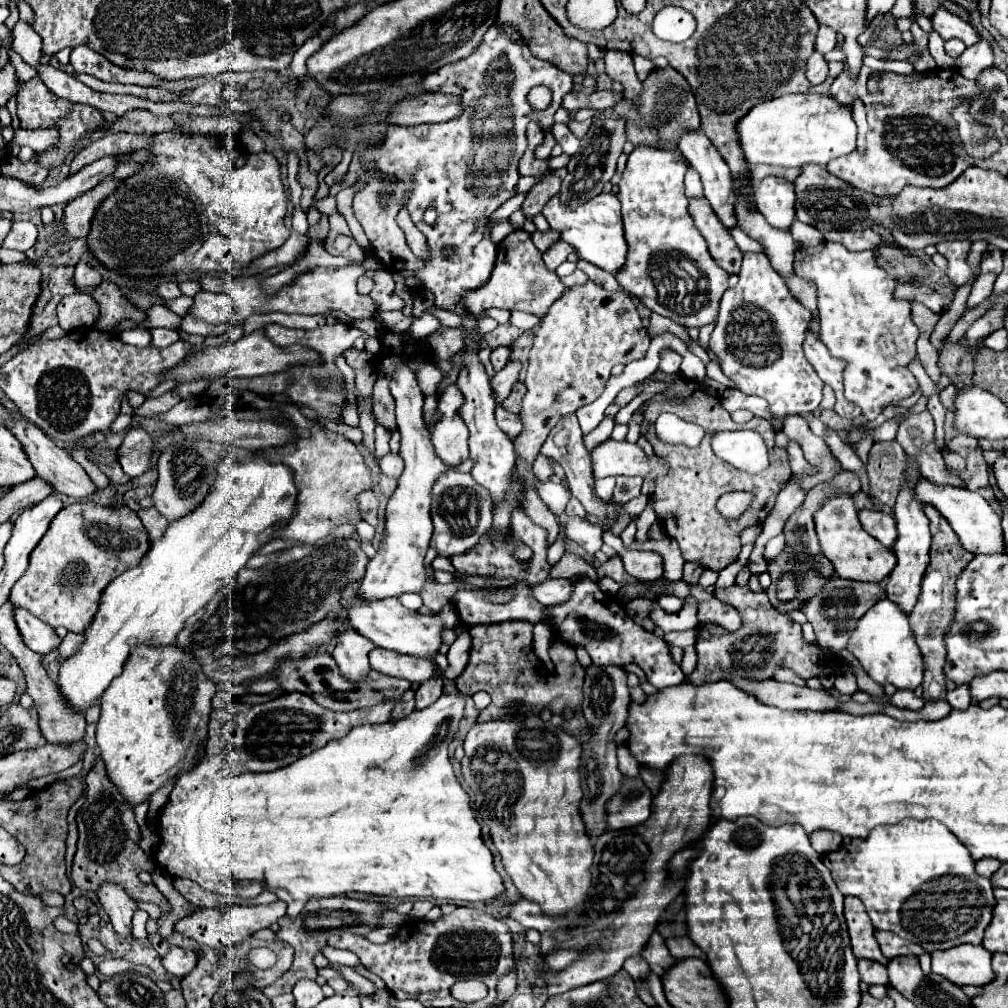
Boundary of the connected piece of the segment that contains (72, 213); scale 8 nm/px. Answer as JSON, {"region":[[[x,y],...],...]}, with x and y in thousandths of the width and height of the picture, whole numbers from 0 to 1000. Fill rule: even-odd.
{"region":[[[102,179],[92,188],[80,192],[64,204],[64,228],[68,236],[84,236],[90,230],[90,218],[102,196],[118,187],[118,179]]]}

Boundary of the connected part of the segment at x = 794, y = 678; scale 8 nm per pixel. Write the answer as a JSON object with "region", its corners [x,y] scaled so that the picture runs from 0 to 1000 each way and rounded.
{"region":[[[773,661],[773,665],[769,665],[767,675],[773,675],[773,677],[785,677],[785,679],[793,679],[793,681],[799,679],[797,673],[793,673],[785,663],[779,663],[779,661]]]}

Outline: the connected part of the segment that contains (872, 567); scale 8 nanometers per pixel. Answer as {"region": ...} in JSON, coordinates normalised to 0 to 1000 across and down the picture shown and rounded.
{"region":[[[842,490],[820,494],[818,500],[807,510],[807,516],[809,516],[809,528],[813,532],[814,548],[826,560],[830,571],[856,575],[856,577],[874,577],[888,563],[890,560],[888,550],[882,544],[876,544],[874,538],[864,534],[852,522],[850,504]]]}

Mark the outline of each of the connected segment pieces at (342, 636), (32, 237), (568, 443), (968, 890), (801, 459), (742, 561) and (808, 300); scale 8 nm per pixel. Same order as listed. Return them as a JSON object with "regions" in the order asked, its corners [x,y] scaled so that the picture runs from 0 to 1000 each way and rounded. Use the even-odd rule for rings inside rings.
{"regions":[[[[340,621],[334,629],[334,641],[330,645],[330,653],[346,677],[360,677],[366,669],[366,645],[372,643],[364,633],[354,629],[348,621]]],[[[13,220],[9,234],[3,240],[3,246],[15,246],[27,250],[37,240],[37,226],[31,220]]],[[[568,411],[562,412],[555,417],[555,421],[551,421],[551,425],[547,427],[547,431],[543,433],[543,438],[539,438],[537,450],[547,452],[549,456],[553,456],[553,458],[559,462],[561,472],[563,472],[563,478],[564,478],[564,486],[566,486],[566,490],[578,500],[578,504],[582,506],[582,510],[588,510],[588,512],[598,514],[598,512],[600,512],[600,498],[594,496],[594,494],[590,492],[590,488],[588,488],[586,454],[584,454],[582,444],[578,442],[576,433],[578,433],[578,429],[576,429],[576,425],[574,425],[574,419],[572,419],[571,413],[568,413]]],[[[898,812],[888,819],[870,819],[852,839],[838,835],[832,839],[832,843],[818,847],[816,855],[824,863],[824,869],[828,871],[828,877],[836,889],[854,891],[870,923],[884,923],[902,935],[914,937],[922,944],[951,937],[973,937],[975,925],[983,915],[987,899],[983,875],[973,869],[969,873],[965,861],[967,853],[959,841],[930,813]]],[[[785,438],[781,442],[781,448],[783,448],[783,458],[785,458],[785,464],[787,464],[789,470],[795,468],[795,466],[803,466],[805,464],[805,460],[799,456],[799,452],[797,452],[797,448],[795,448],[791,438]]],[[[735,546],[733,554],[731,554],[725,562],[721,562],[721,563],[717,563],[717,565],[713,567],[711,583],[721,583],[721,581],[727,581],[727,579],[729,579],[729,571],[731,571],[731,567],[733,567],[737,562],[741,562],[741,554],[743,554],[743,550],[745,550],[745,548]]],[[[789,274],[783,280],[783,288],[785,288],[785,292],[791,292],[789,296],[793,296],[793,300],[797,300],[797,304],[801,304],[801,308],[805,308],[805,312],[811,310],[811,294],[801,278],[795,278]]]]}

